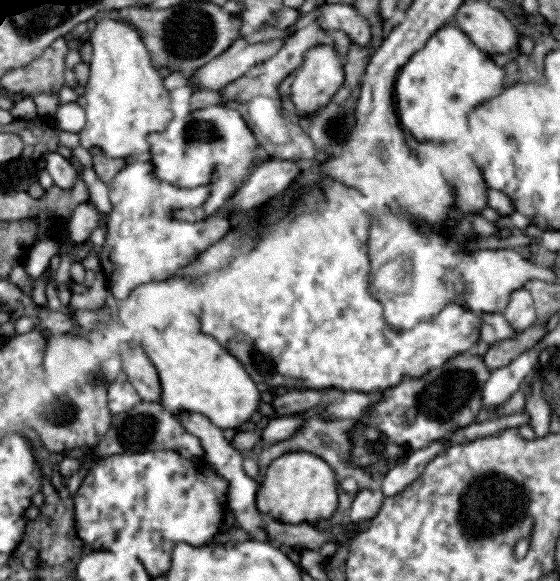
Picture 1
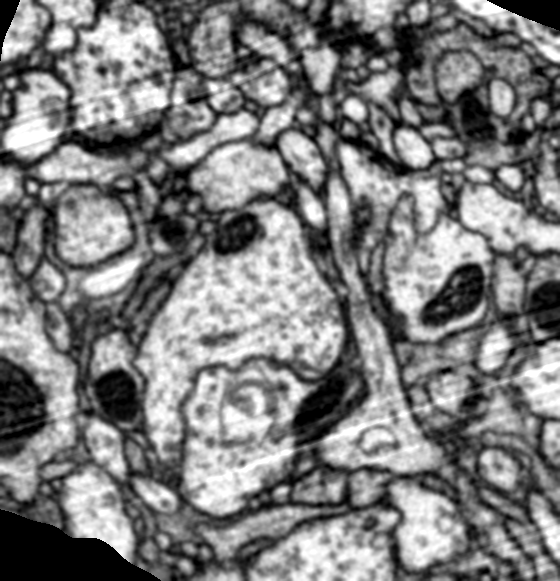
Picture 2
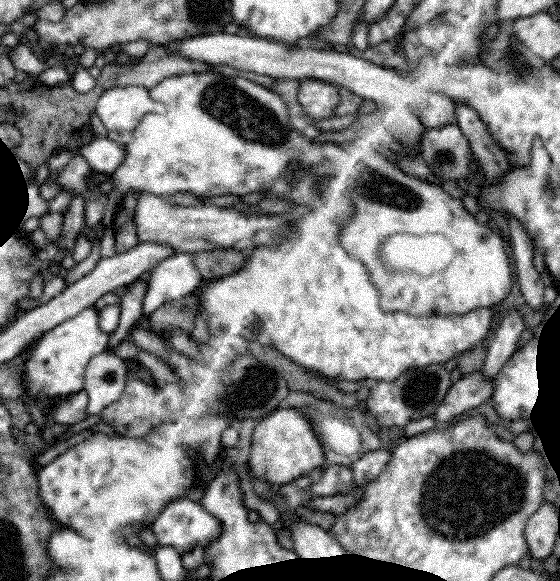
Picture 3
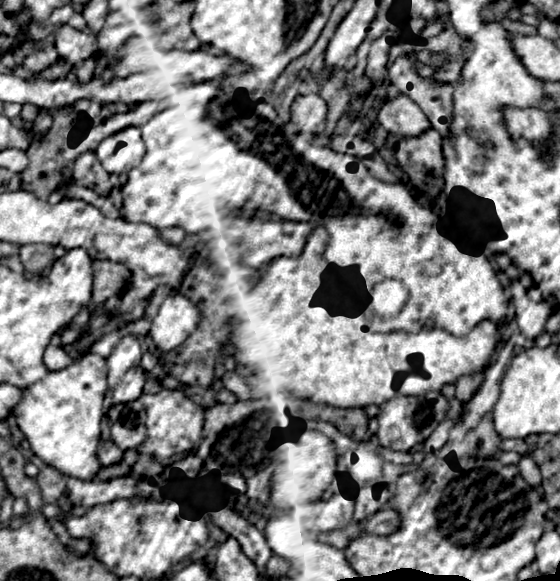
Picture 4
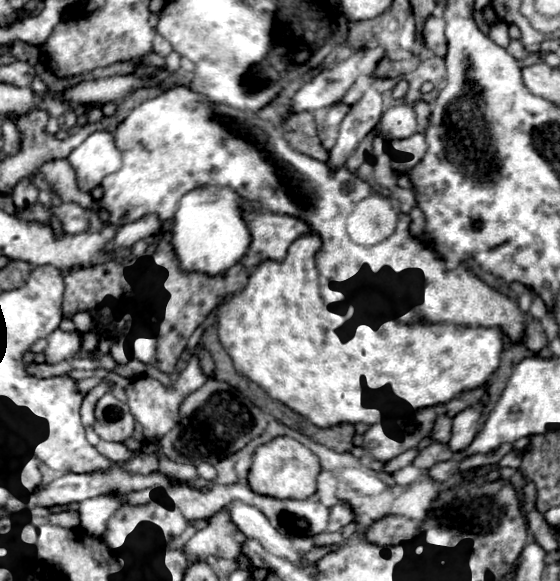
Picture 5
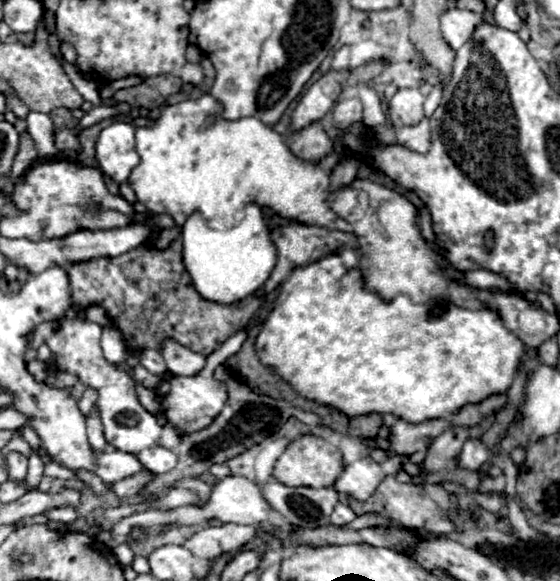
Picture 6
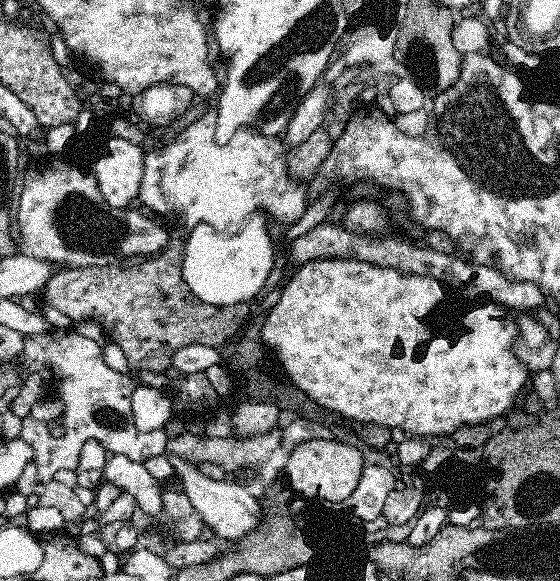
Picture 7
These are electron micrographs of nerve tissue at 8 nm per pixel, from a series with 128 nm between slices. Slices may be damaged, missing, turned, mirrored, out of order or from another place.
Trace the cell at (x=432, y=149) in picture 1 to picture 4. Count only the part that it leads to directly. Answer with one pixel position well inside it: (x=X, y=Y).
(x=400, y=116)

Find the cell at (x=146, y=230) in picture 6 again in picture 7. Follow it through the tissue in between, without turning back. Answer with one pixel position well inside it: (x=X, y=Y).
(x=21, y=275)

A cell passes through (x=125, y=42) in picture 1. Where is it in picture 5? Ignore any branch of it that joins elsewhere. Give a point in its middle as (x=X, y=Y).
(x=95, y=156)

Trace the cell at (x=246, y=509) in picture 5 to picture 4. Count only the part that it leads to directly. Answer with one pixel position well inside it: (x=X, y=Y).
(x=326, y=566)

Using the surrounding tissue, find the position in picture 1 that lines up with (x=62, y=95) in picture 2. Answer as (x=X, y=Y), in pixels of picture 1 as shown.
(x=189, y=550)

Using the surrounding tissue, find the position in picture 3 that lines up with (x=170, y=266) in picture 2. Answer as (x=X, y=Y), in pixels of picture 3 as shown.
(x=299, y=373)

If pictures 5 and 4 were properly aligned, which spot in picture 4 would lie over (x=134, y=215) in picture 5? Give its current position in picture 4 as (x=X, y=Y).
(x=157, y=221)

